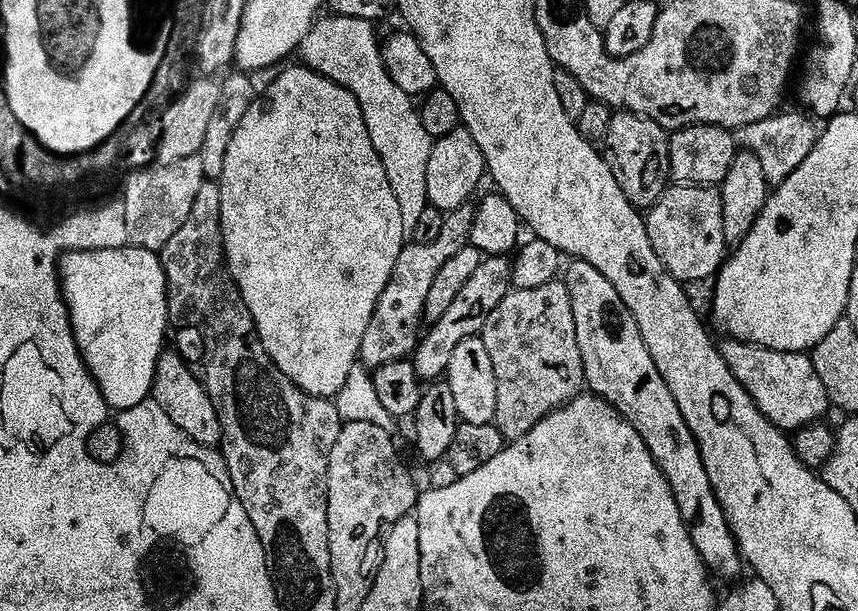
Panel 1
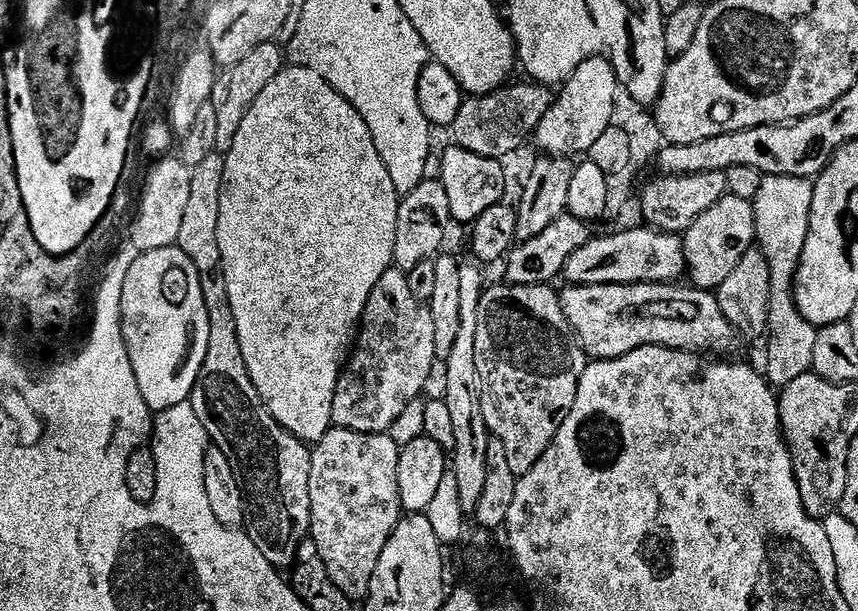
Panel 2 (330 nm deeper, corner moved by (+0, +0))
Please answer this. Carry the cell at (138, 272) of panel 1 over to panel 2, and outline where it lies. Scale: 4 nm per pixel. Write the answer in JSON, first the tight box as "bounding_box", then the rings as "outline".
{"bounding_box":[121,246,210,414],"outline":[[[178,246],[141,252],[122,287],[121,306],[126,350],[130,354],[130,366],[134,366],[134,378],[138,378],[138,390],[142,390],[142,398],[146,398],[146,406],[157,414],[191,401],[210,346],[210,314],[206,310],[206,298],[202,298],[202,282],[194,262],[186,258]]]}

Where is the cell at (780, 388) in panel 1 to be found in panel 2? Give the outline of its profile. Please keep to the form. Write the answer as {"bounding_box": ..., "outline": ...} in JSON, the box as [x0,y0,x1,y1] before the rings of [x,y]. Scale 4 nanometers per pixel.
{"bounding_box":[560,282,738,360],"outline":[[[673,282],[670,284],[578,284],[568,286],[560,292],[560,301],[562,302],[562,310],[566,314],[566,318],[570,322],[570,326],[576,332],[576,339],[580,341],[580,345],[584,347],[584,353],[592,360],[613,360],[614,358],[622,358],[626,354],[633,352],[635,348],[642,346],[662,346],[663,348],[673,348],[679,352],[695,352],[697,354],[711,354],[713,357],[720,358],[735,346],[738,341],[738,333],[730,322],[726,322],[726,314],[722,314],[722,306],[718,306],[718,298],[715,291],[697,288],[695,286],[687,286],[683,288],[683,283]]]}

